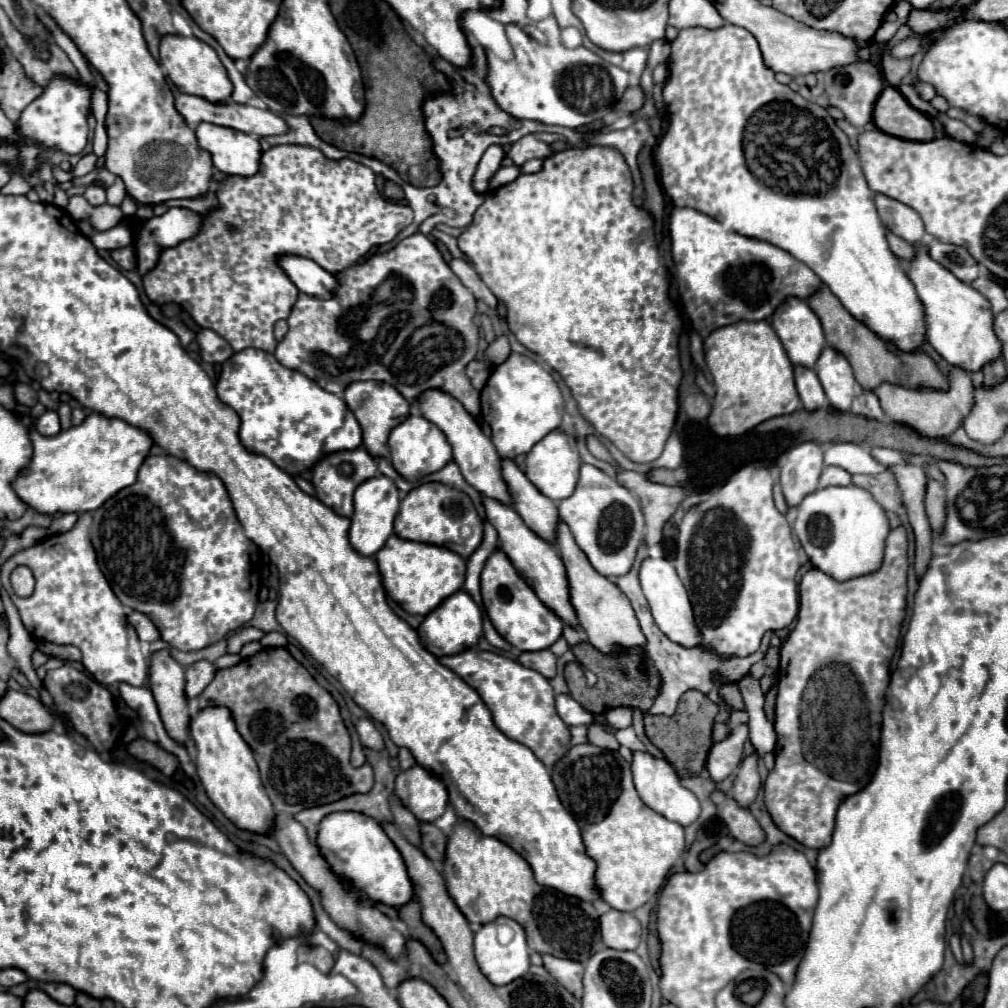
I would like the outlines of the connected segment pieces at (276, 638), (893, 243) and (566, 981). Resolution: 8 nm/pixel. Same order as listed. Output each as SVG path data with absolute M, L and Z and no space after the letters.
M271 631L271 633L265 633L259 643L263 647L285 647L287 645L287 639L283 633L277 633L277 631Z
M887 233L887 241L889 241L891 251L893 251L899 259L903 259L905 263L911 263L911 261L915 259L915 247L909 245L907 241L899 239L899 237L893 235L893 233Z
M543 955L543 967L575 997L581 999L583 993L583 985L581 985L581 977L583 977L583 967L577 961L571 959L559 959L553 955Z

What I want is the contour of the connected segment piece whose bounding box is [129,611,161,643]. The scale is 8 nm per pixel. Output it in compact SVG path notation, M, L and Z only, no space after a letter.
M131 611L129 613L129 623L135 627L135 631L137 631L141 641L149 641L151 643L151 641L161 639L159 629L151 623L151 619L147 619L147 615L143 615L139 611Z

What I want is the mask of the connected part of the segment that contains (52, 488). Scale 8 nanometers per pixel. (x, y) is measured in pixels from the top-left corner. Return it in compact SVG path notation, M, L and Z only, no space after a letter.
M91 413L81 425L53 437L43 437L33 429L31 441L33 459L13 481L13 489L31 509L43 515L99 509L111 495L135 483L137 471L153 447L147 431L101 413Z

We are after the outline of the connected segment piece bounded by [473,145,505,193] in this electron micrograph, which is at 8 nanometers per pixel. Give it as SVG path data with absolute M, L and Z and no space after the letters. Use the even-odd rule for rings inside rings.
M491 145L487 147L487 151L483 153L481 157L481 163L477 167L477 173L475 173L475 179L473 179L473 187L475 191L479 193L485 193L487 187L489 187L489 179L493 177L493 173L501 167L501 161L505 157L505 149L499 147L499 145Z

